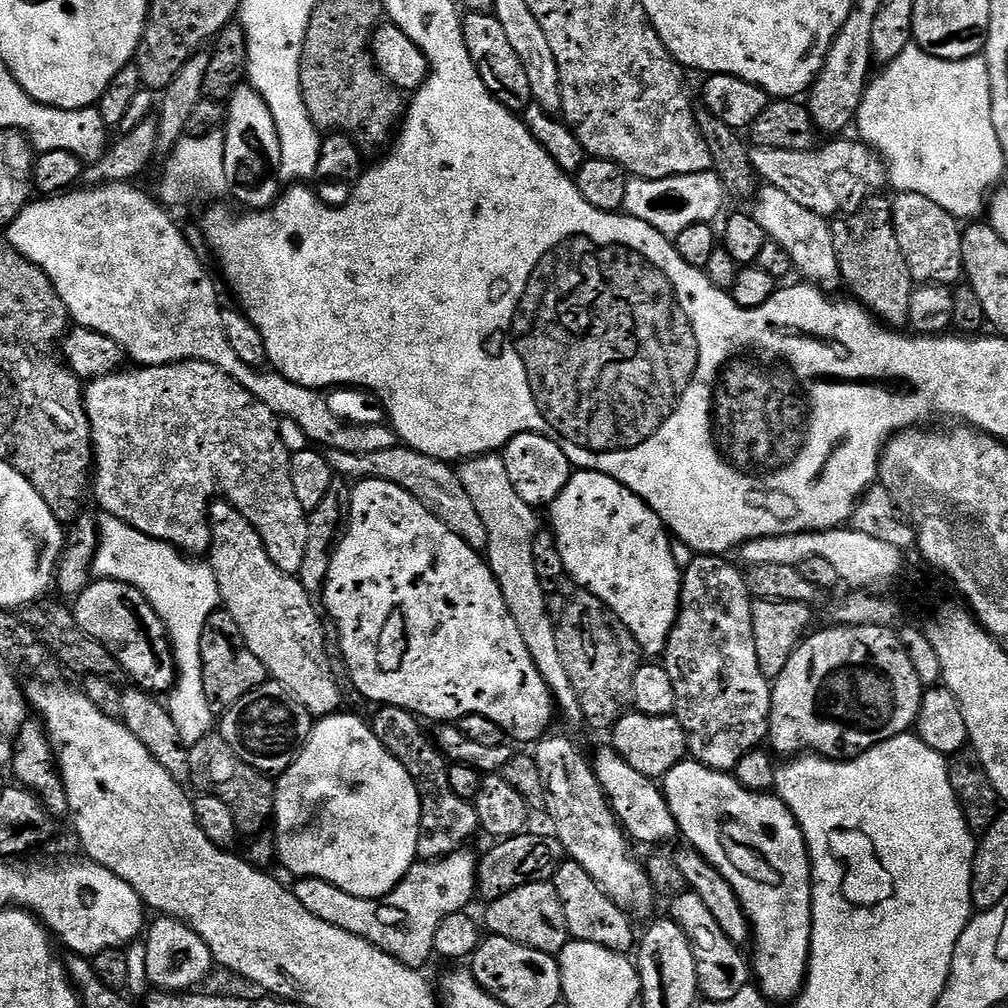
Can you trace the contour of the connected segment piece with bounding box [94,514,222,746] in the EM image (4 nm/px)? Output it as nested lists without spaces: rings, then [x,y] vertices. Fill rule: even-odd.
[[[104,514],[99,517],[98,527],[100,539],[96,541],[95,575],[133,584],[162,618],[172,641],[172,656],[176,659],[176,682],[167,693],[166,707],[185,745],[195,746],[214,728],[214,709],[206,698],[206,686],[202,686],[200,651],[202,630],[222,604],[218,582],[207,563],[191,564],[188,561],[191,559],[185,558],[180,549],[139,532],[125,520]]]

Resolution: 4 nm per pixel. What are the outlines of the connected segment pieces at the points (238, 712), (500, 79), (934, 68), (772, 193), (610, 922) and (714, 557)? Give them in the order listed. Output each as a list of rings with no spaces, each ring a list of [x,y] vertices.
[[[257,690],[238,698],[238,702],[223,713],[224,721],[221,724],[219,721],[218,732],[242,762],[265,774],[279,774],[295,762],[302,747],[302,732],[300,736],[296,716],[292,713],[293,705],[279,691],[268,691]]]
[[[468,12],[462,20],[462,34],[466,42],[466,50],[476,63],[482,82],[490,90],[490,94],[498,102],[502,102],[512,112],[523,113],[533,103],[530,90],[530,78],[526,78],[526,70],[522,70],[522,62],[518,54],[514,54],[514,46],[510,46],[510,38],[506,38],[506,29],[492,12]]]
[[[909,46],[878,72],[871,77],[864,91],[854,124],[857,129],[860,127],[859,139],[883,156],[890,184],[896,187],[897,193],[917,192],[932,202],[938,202],[938,206],[951,216],[979,217],[976,215],[985,211],[986,201],[997,187],[995,184],[1004,172],[1006,160],[992,121],[990,74],[983,55],[965,60],[943,60],[918,46]]]
[[[764,184],[755,193],[755,200],[756,209],[751,209],[751,216],[760,223],[762,230],[766,230],[769,240],[778,242],[790,254],[795,271],[800,272],[805,281],[816,287],[834,292],[841,285],[842,279],[829,221],[817,212],[811,212],[806,206],[794,202],[790,194],[772,184]]]
[[[565,859],[554,877],[558,902],[562,902],[562,914],[566,914],[566,926],[571,939],[582,942],[594,942],[611,952],[628,954],[633,951],[638,940],[638,932],[632,929],[633,917],[622,911],[609,896],[578,866],[578,862]]]
[[[696,554],[691,557],[688,568],[683,569],[680,578],[680,611],[676,614],[668,641],[664,647],[662,663],[670,674],[670,682],[674,682],[674,694],[676,695],[676,721],[682,725],[688,735],[688,751],[691,759],[698,760],[708,768],[719,772],[731,773],[738,766],[738,762],[747,752],[761,747],[768,739],[768,719],[772,709],[772,684],[762,674],[758,666],[758,650],[754,650],[754,618],[752,617],[753,594],[748,588],[748,582],[743,571],[739,572],[734,565],[720,554]]]

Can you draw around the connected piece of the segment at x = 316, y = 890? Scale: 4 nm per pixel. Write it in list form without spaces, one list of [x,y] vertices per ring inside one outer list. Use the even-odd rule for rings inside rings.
[[[461,850],[444,856],[440,860],[425,860],[412,865],[412,869],[400,879],[400,884],[377,900],[358,898],[354,894],[346,894],[346,890],[338,890],[325,880],[309,880],[300,878],[295,881],[294,891],[298,902],[314,914],[314,918],[322,918],[322,922],[330,922],[338,930],[346,930],[358,938],[370,941],[375,948],[390,954],[398,962],[408,968],[423,969],[424,963],[434,956],[434,934],[438,934],[438,926],[442,918],[455,912],[463,912],[469,906],[476,891],[477,853]]]

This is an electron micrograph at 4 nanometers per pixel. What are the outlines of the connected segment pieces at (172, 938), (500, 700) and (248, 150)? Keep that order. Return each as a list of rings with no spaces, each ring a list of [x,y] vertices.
[[[160,916],[153,924],[151,921],[147,925],[144,944],[146,946],[146,974],[149,985],[153,989],[187,993],[189,990],[199,989],[196,987],[211,974],[212,968],[214,969],[212,952],[206,946],[206,942],[198,938],[198,934],[189,924],[183,924],[181,920],[173,920],[170,916]]]
[[[361,480],[352,488],[352,511],[348,514],[348,526],[344,530],[340,545],[332,554],[330,570],[322,589],[323,596],[325,608],[323,611],[325,613],[328,611],[336,623],[333,625],[340,636],[340,653],[350,670],[354,686],[365,701],[373,700],[373,705],[376,706],[386,704],[398,706],[407,712],[419,714],[425,721],[459,722],[464,716],[482,714],[498,722],[498,726],[510,734],[513,741],[535,742],[551,729],[548,727],[552,724],[552,710],[554,712],[552,691],[548,689],[542,674],[538,674],[538,666],[534,664],[530,650],[526,650],[526,642],[518,631],[518,622],[514,622],[506,606],[506,598],[502,598],[502,590],[494,574],[488,569],[487,559],[477,549],[470,547],[461,536],[454,534],[454,530],[447,528],[431,508],[424,505],[416,496],[410,495],[401,484],[389,480]]]
[[[244,82],[234,89],[226,101],[226,123],[223,125],[223,154],[225,158],[226,182],[230,196],[250,210],[266,210],[276,202],[282,191],[278,179],[280,170],[280,143],[278,126],[274,126],[274,114],[266,106],[264,97]]]

